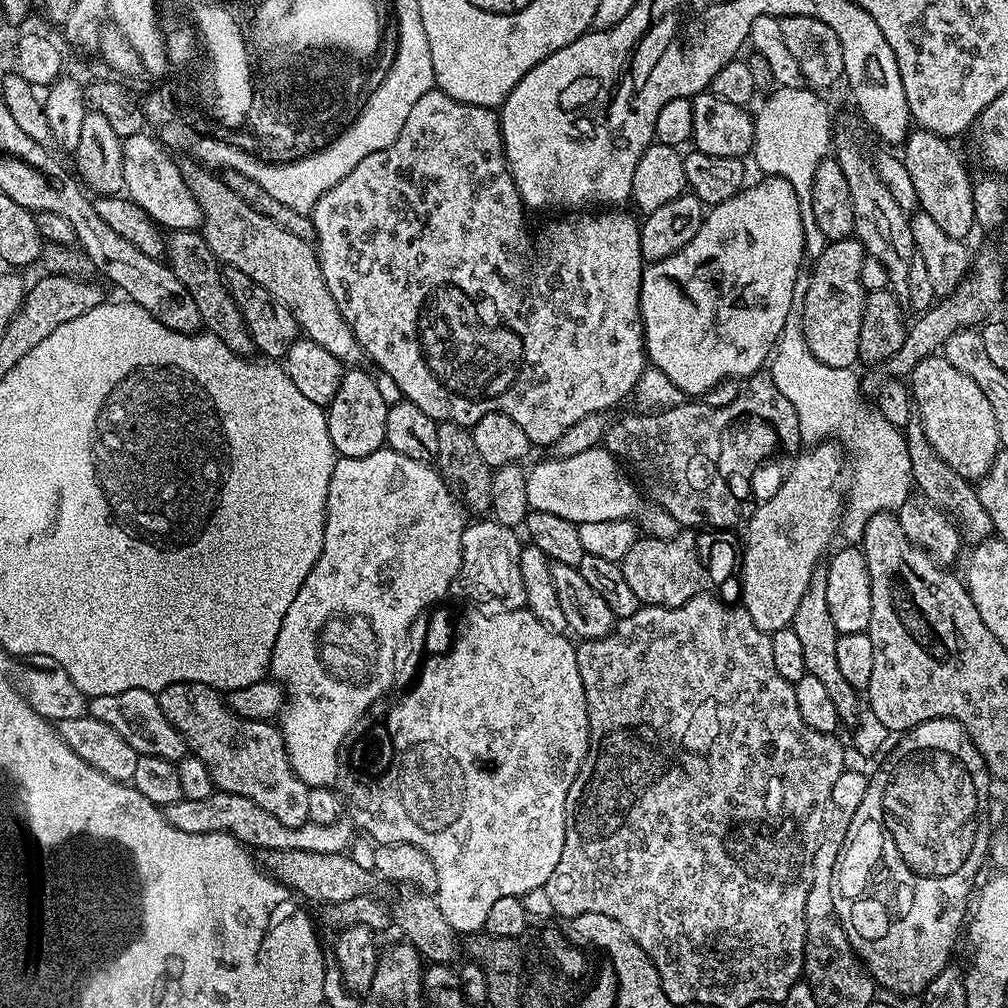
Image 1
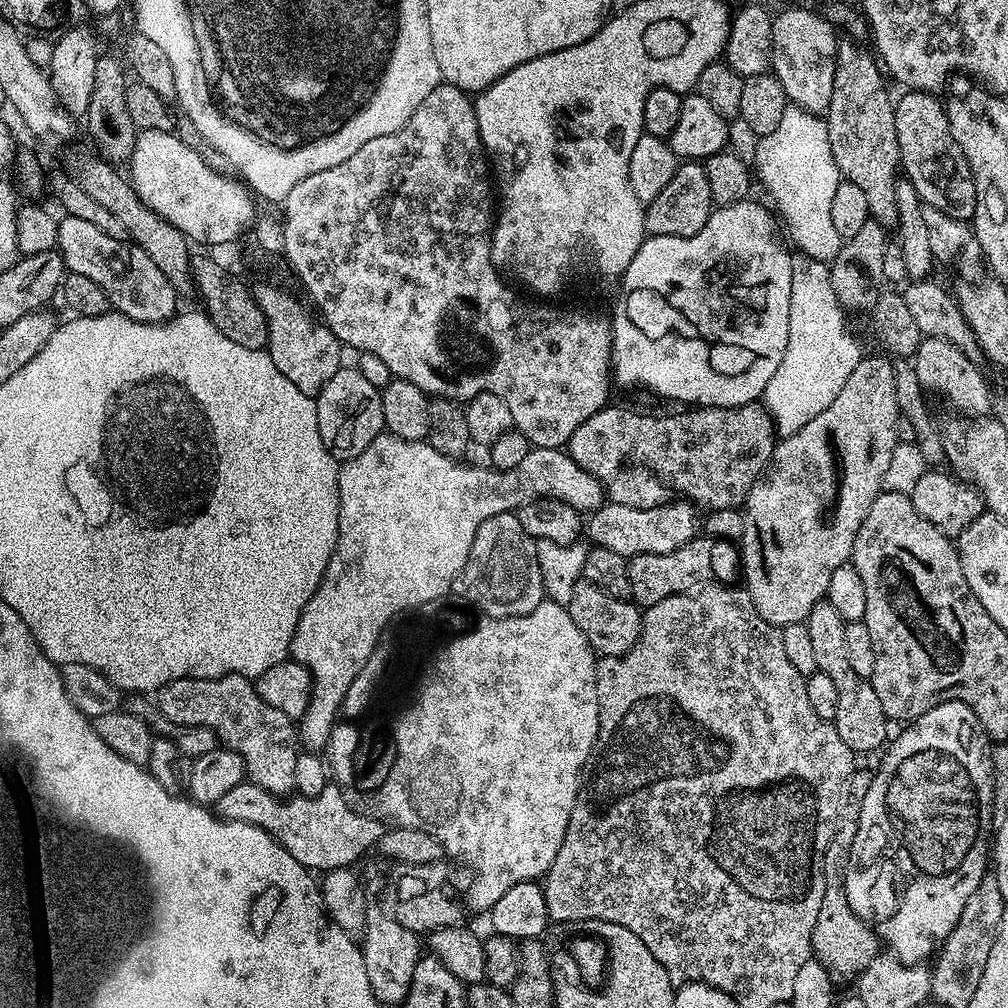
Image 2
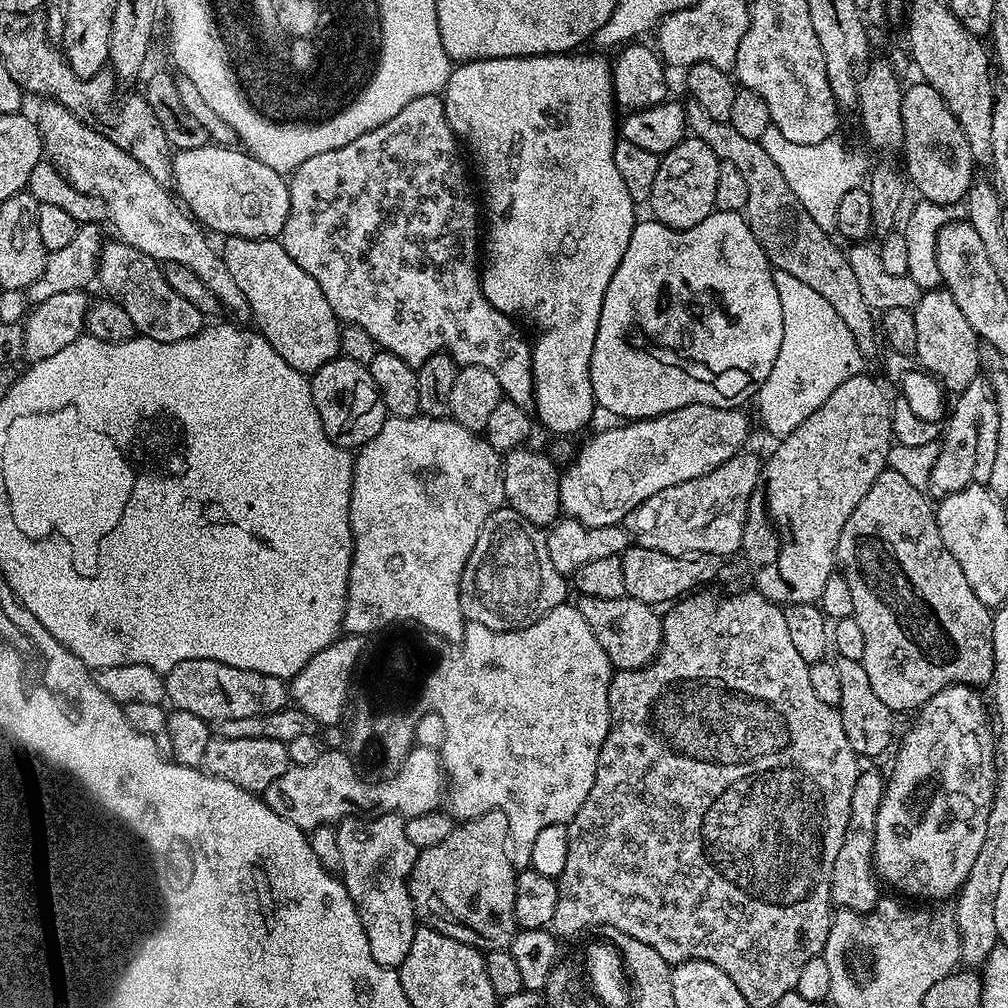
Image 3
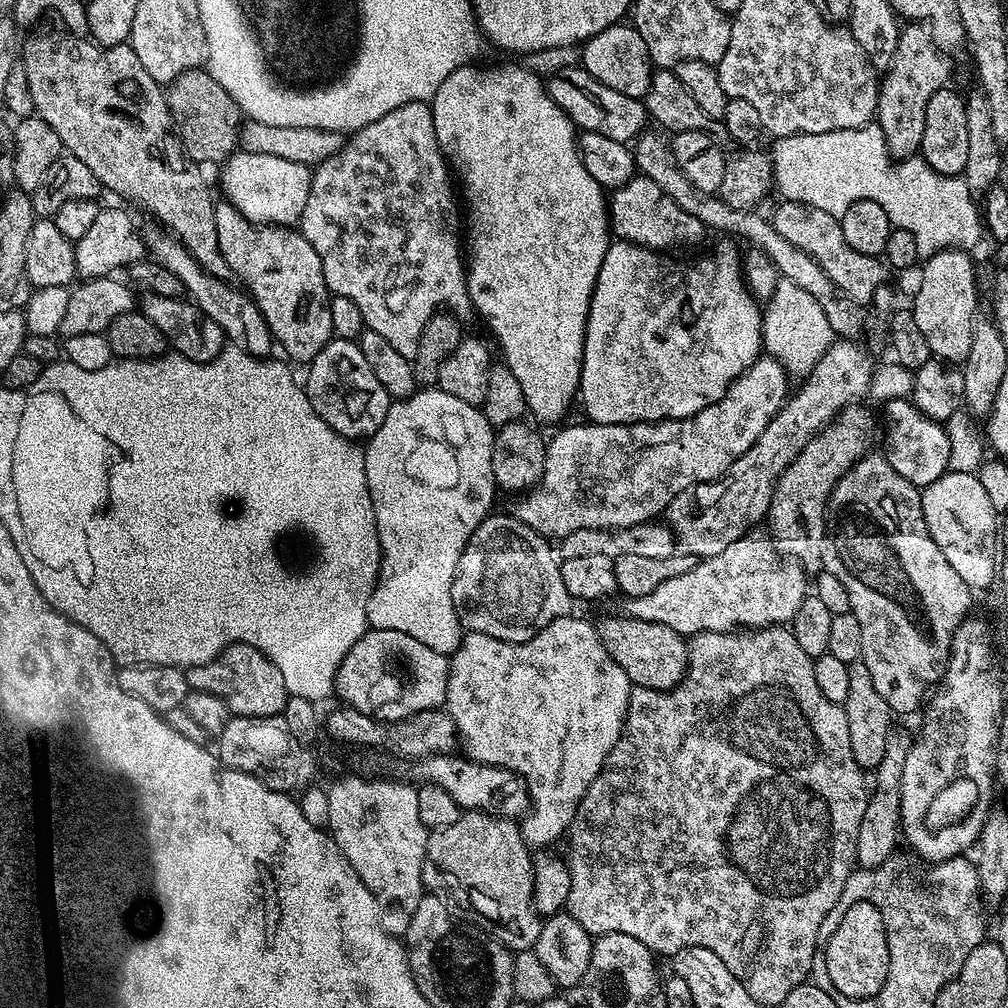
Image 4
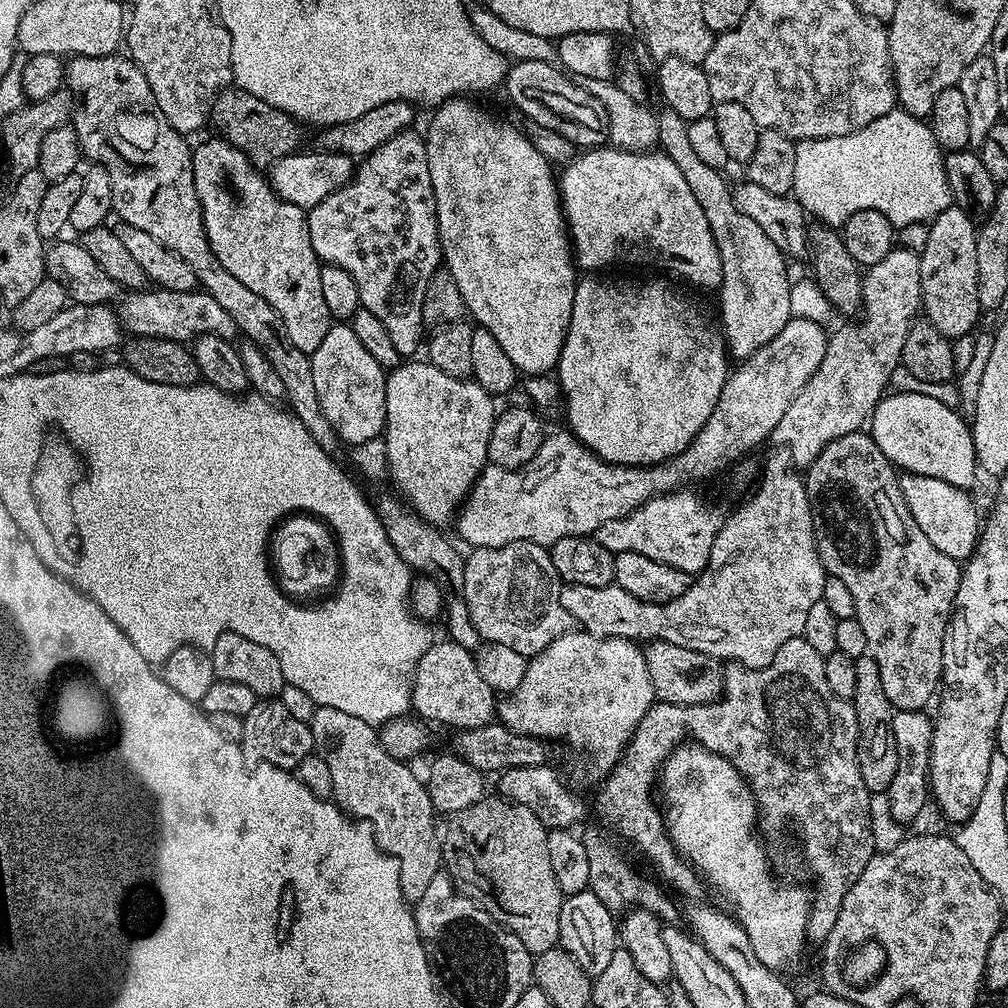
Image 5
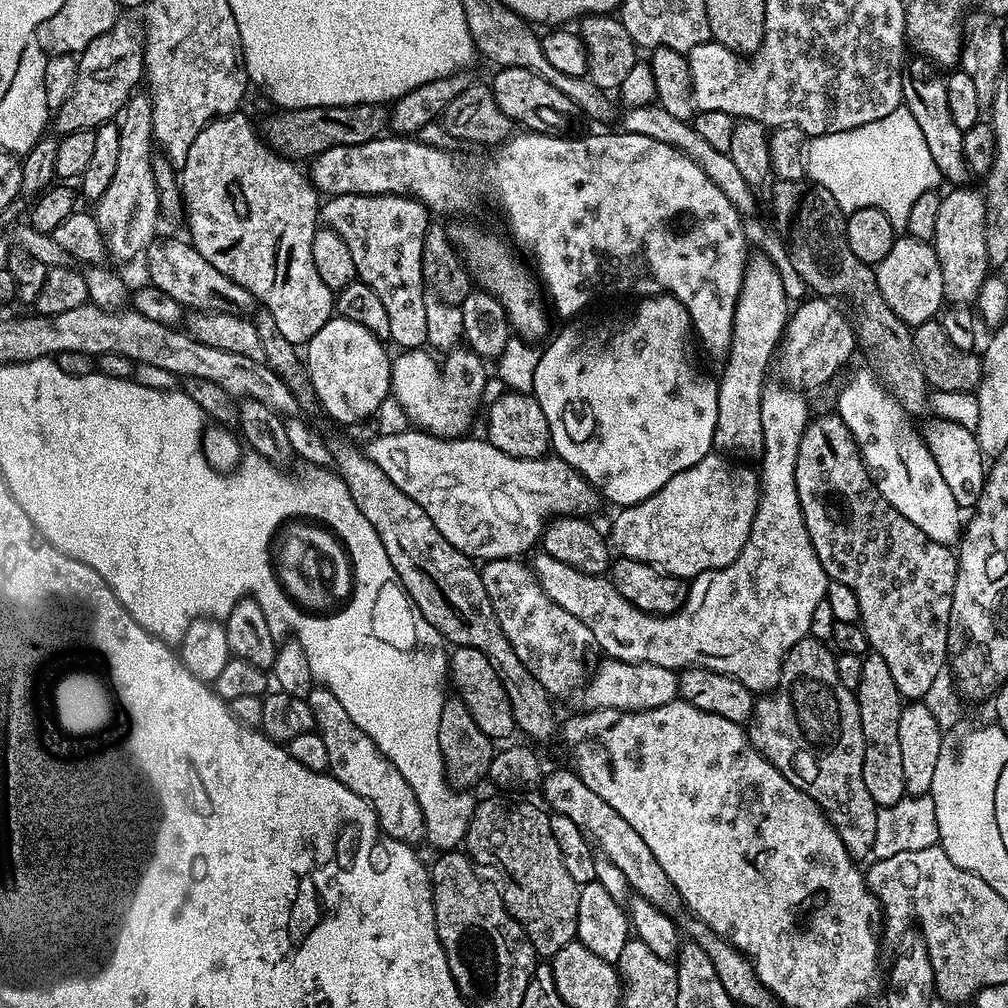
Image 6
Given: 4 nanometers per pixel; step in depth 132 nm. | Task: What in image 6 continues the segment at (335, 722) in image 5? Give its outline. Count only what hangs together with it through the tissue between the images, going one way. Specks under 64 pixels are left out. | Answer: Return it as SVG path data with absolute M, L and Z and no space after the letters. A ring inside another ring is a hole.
M323 686L313 687L307 701L310 710L314 710L315 731L319 732L322 742L326 742L326 751L330 753L330 775L342 782L342 786L354 790L354 794L371 806L383 835L401 840L403 844L419 845L419 840L425 839L424 819L422 806L418 806L418 798L414 798L414 790L410 790L410 782L398 774L374 741L358 726L354 726L350 714L346 714L342 702L334 698L332 691Z

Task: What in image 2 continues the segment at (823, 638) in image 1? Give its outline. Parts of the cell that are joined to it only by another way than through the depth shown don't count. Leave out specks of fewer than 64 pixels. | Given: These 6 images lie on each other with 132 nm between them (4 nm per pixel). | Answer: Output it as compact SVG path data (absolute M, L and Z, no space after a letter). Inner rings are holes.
M825 598L814 606L814 610L810 610L806 623L810 630L810 646L814 649L816 670L829 676L838 689L838 714L834 721L838 738L846 742L846 746L853 754L874 751L880 743L885 743L886 717L882 710L882 702L878 702L878 694L874 694L871 679L859 676L846 659L846 621Z

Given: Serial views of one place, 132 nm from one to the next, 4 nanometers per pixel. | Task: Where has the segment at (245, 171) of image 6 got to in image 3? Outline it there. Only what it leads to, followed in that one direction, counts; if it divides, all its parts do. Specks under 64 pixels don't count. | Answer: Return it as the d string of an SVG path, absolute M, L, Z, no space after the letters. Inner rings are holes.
M230 236L223 241L222 255L238 290L246 294L246 302L252 311L251 319L260 335L294 366L301 374L317 372L326 362L340 355L341 321L336 319L322 286L286 254L279 239L242 238Z

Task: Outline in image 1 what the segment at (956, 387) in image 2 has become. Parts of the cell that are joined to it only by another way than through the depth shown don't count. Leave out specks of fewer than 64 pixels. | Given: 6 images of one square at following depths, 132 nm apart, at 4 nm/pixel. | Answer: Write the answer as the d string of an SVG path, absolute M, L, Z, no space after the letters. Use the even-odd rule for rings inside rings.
M942 354L927 356L914 366L910 373L910 393L915 415L926 430L926 438L930 438L930 446L938 450L938 458L967 480L983 479L1000 448L998 422L994 422L994 409L986 394L962 370L950 366Z

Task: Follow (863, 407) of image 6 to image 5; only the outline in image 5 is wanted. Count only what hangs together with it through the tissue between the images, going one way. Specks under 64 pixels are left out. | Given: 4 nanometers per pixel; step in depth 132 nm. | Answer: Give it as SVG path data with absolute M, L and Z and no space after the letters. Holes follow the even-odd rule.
M907 473L900 476L902 498L906 498L906 506L910 506L910 514L914 514L914 522L922 526L922 534L942 550L950 558L958 562L967 561L976 551L976 542L982 531L981 517L976 517L976 508L967 491L956 488L938 478L919 476Z

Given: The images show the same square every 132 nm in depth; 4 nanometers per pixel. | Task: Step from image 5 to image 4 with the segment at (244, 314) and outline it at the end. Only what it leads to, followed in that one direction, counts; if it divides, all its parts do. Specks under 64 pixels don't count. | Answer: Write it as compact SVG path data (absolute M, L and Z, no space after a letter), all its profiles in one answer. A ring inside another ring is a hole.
M59 31L44 32L22 48L22 66L26 70L26 82L30 82L35 115L42 117L46 126L58 134L67 155L90 166L94 178L98 178L107 191L109 188L122 199L129 200L124 202L137 204L142 211L149 212L161 228L179 240L202 270L219 280L231 281L230 266L218 250L218 226L214 222L216 204L212 200L212 192L200 173L201 165L184 155L174 135L172 115L168 103L164 101L165 89L150 78L150 74L146 74L146 66L138 62L138 54L134 54L131 43L101 48L83 35Z

